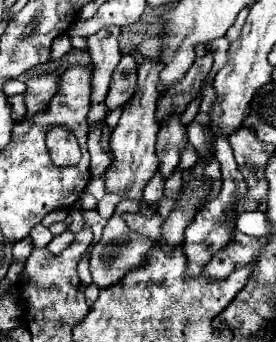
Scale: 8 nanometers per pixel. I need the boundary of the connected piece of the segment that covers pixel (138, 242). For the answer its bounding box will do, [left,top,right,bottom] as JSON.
[90,214,152,288]

